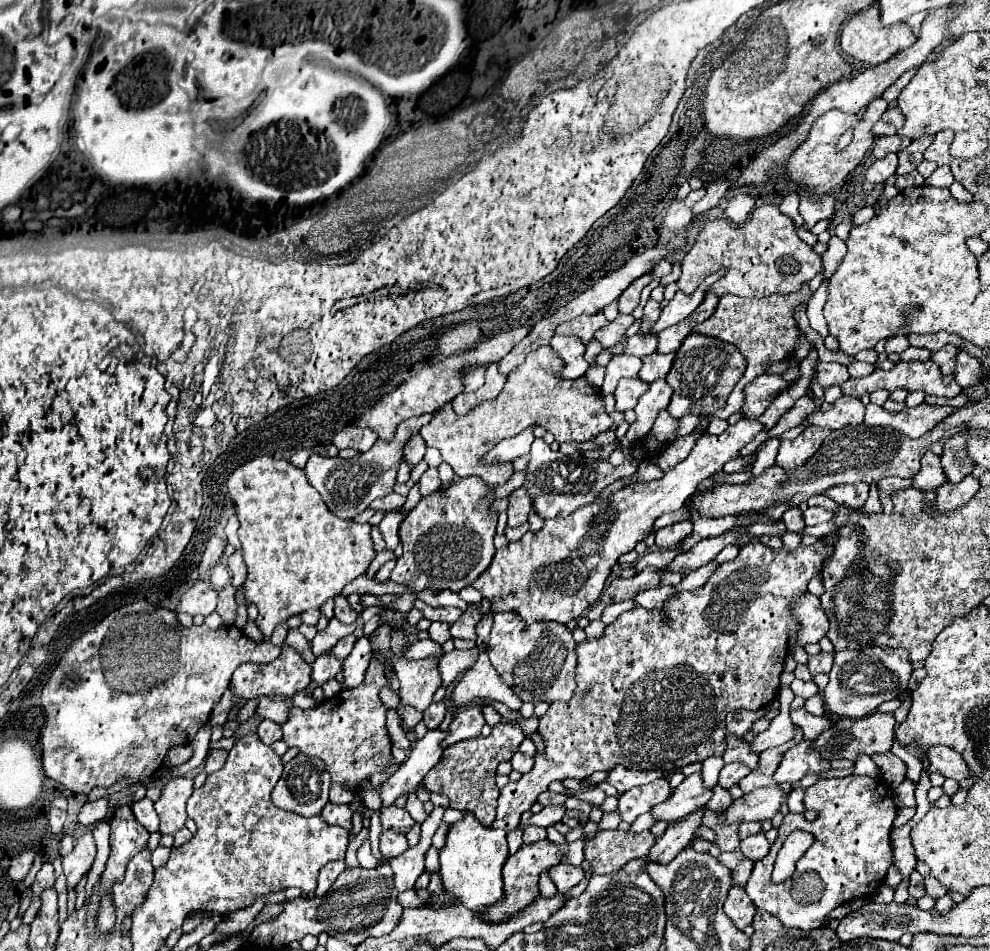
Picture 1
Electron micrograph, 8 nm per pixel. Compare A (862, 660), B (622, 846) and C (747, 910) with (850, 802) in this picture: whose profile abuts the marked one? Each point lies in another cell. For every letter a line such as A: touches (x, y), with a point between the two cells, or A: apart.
A: apart
B: apart
C: touches (749, 897)

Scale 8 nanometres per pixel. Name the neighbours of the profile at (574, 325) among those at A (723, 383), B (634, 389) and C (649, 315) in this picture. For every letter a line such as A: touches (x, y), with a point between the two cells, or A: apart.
A: apart
B: apart
C: apart

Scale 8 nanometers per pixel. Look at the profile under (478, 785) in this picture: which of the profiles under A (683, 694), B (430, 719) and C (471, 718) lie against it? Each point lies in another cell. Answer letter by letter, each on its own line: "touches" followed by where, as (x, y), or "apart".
A: touches (495, 808)
B: apart
C: touches (462, 740)

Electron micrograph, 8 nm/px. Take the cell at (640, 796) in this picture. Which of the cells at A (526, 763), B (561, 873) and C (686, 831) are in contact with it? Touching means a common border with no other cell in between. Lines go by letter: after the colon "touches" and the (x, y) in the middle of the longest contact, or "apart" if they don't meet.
A: apart
B: apart
C: apart

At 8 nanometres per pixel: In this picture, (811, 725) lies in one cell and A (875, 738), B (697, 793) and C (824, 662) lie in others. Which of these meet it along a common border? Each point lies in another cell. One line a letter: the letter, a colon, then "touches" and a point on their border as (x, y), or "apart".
A: touches (820, 733)
B: apart
C: apart

